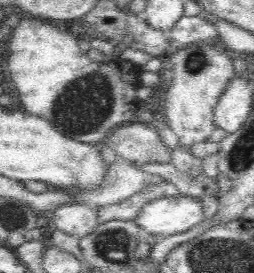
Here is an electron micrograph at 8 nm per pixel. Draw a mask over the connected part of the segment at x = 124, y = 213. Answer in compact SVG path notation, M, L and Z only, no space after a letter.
M164 180L160 186L150 184L143 191L139 192L139 194L131 196L129 200L125 200L125 202L121 202L121 204L117 204L117 206L101 208L101 212L98 214L99 221L133 221L147 202L155 198L175 198L177 196L180 196L179 190L170 182Z

